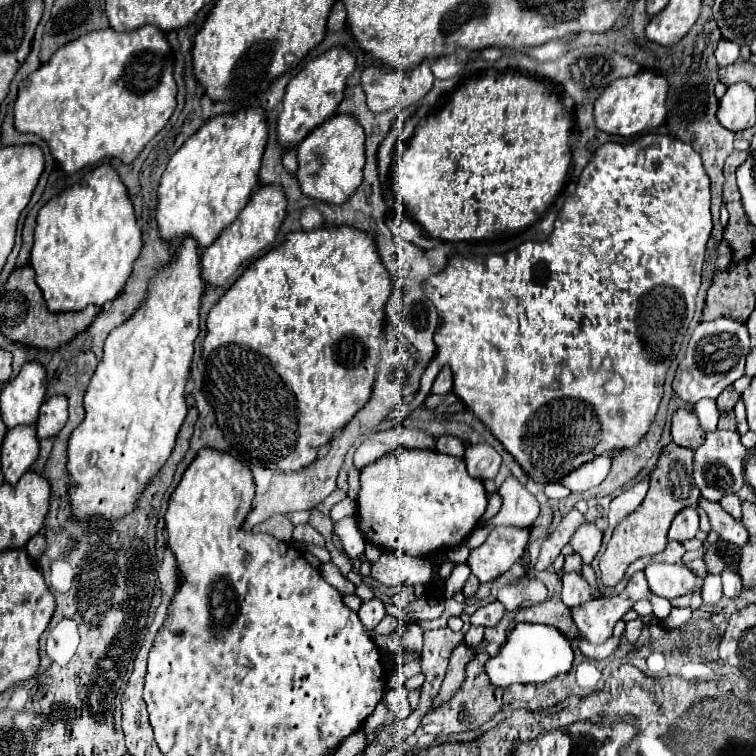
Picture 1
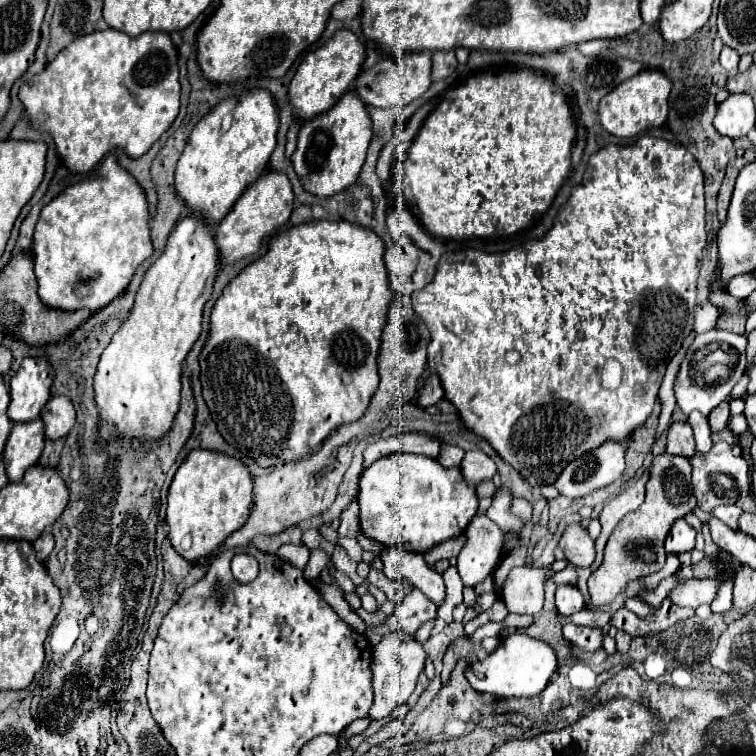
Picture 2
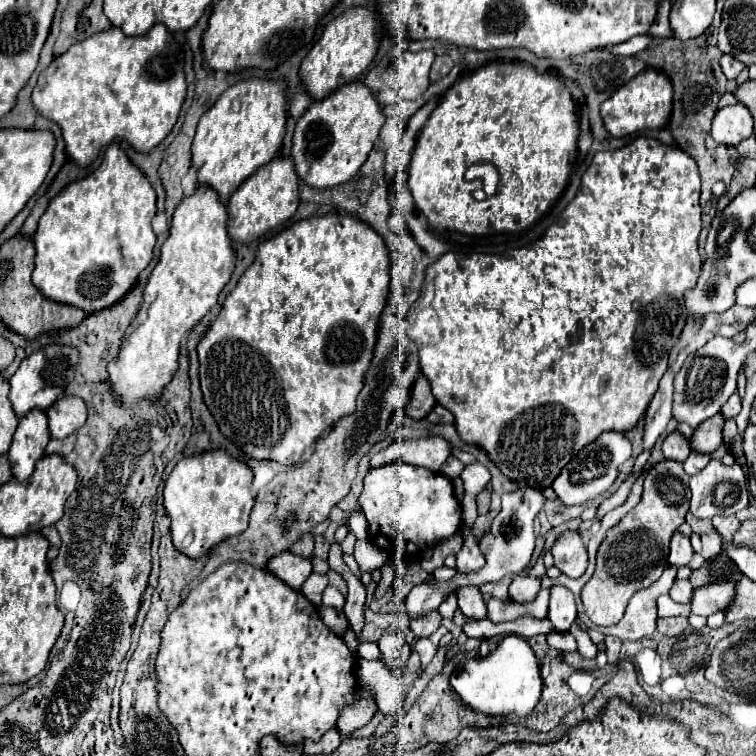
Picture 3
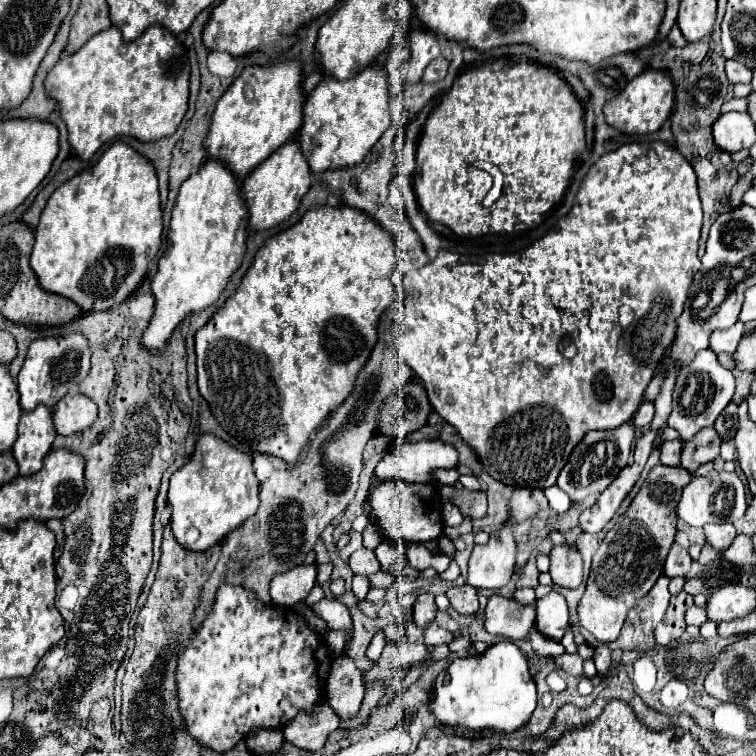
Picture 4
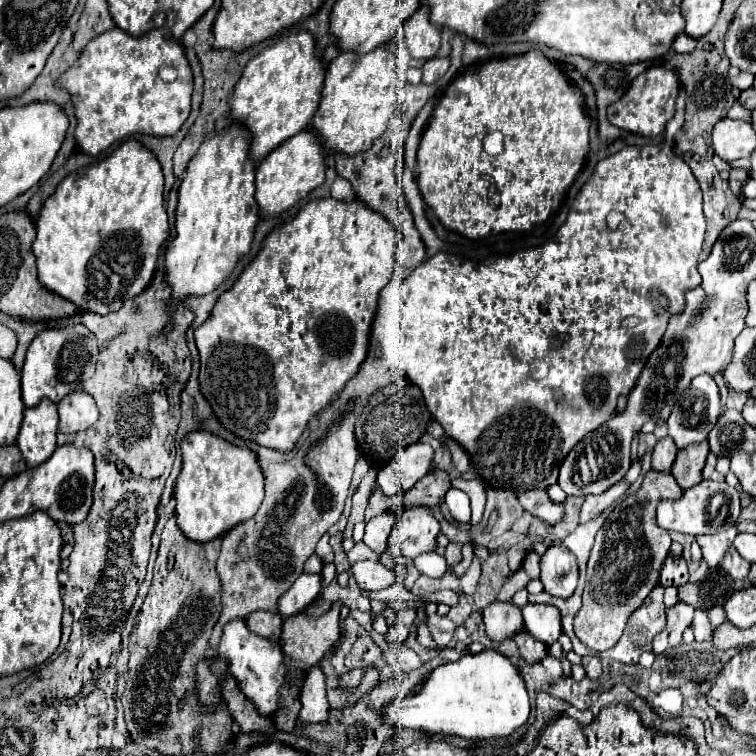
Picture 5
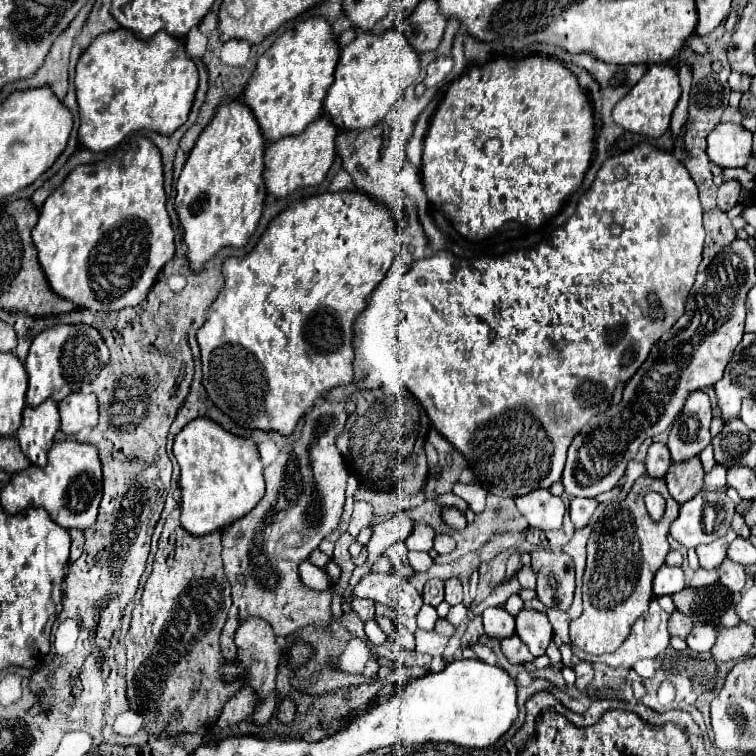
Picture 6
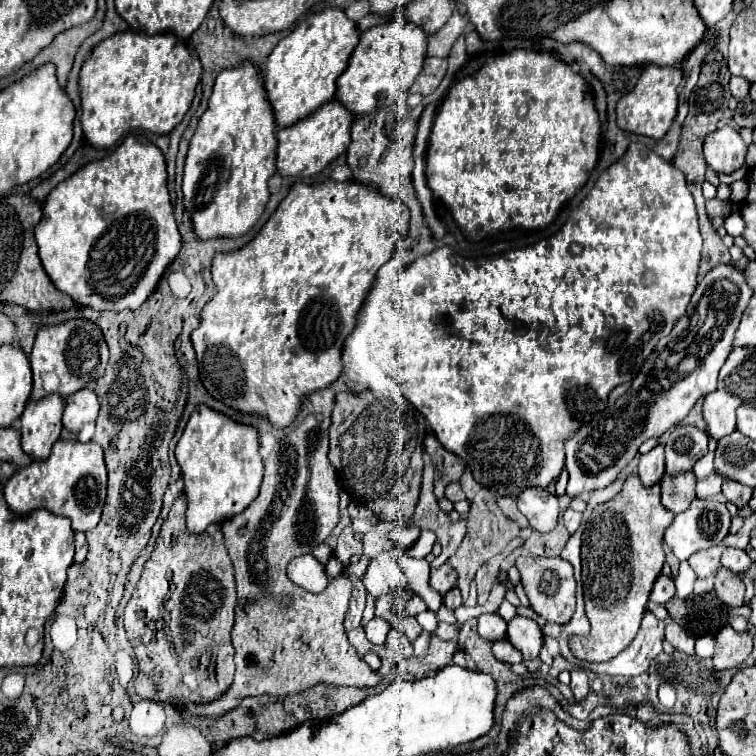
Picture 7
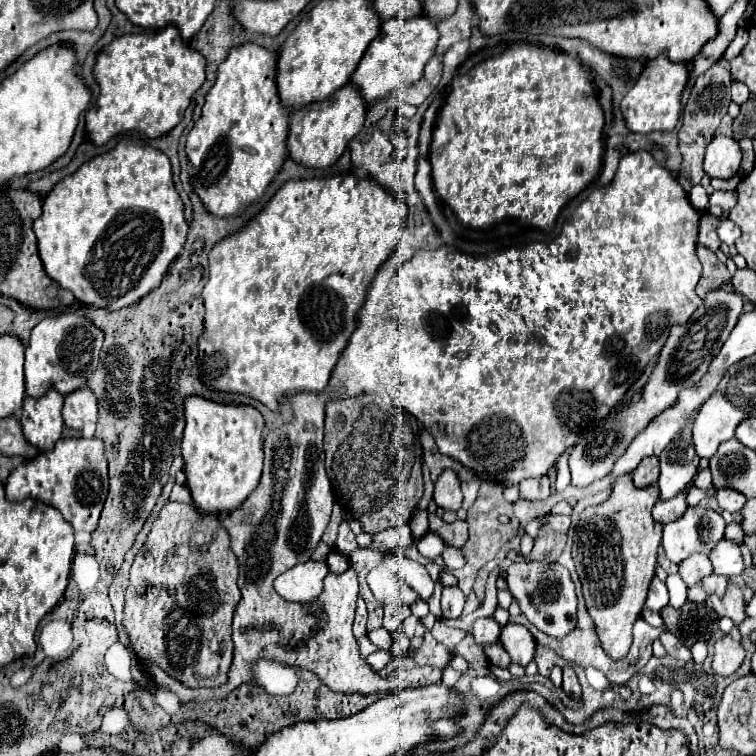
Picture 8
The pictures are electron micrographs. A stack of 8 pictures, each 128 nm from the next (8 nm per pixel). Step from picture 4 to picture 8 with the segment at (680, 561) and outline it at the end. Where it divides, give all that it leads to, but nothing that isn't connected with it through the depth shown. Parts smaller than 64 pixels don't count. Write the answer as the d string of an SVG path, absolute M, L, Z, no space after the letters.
M654 578L654 580L650 582L644 608L650 608L650 610L658 612L658 610L662 610L666 604L668 604L668 590L666 590L666 584L664 584L662 580Z

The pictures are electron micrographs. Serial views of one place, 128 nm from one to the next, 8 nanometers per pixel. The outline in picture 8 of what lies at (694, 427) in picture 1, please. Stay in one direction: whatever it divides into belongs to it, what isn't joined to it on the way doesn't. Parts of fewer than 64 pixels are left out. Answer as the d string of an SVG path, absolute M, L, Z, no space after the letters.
M648 456L648 458L644 458L644 460L638 464L638 468L632 472L634 486L638 486L638 488L646 488L646 486L656 484L658 474L660 474L660 468L658 468L658 458Z

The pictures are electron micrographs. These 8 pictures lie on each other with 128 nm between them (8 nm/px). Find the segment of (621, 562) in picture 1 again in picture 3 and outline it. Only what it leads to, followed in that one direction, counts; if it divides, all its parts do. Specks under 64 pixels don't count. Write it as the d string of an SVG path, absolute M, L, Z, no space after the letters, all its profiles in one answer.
M664 460L648 470L644 478L644 492L638 506L632 508L614 528L608 530L596 554L596 570L588 584L582 588L582 604L586 616L598 628L618 624L618 620L624 616L624 610L632 594L660 578L660 574L668 566L670 538L684 522L688 502L688 474L682 470L682 464Z

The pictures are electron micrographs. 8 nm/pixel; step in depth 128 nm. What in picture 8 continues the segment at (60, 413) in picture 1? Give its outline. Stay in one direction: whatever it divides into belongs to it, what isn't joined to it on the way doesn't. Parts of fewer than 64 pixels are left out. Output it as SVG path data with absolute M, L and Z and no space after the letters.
M84 386L64 396L62 418L64 418L64 424L74 430L82 430L86 422L96 422L98 406L96 406L96 396L90 392L90 388Z

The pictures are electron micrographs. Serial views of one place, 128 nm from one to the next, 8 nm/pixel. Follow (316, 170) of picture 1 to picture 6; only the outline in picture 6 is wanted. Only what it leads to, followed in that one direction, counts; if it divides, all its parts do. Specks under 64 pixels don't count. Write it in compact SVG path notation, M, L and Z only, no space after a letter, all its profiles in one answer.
M386 30L384 34L358 34L358 38L340 52L334 84L324 100L324 112L330 114L338 128L372 128L404 96L406 88L416 82L418 74L420 56L398 30Z

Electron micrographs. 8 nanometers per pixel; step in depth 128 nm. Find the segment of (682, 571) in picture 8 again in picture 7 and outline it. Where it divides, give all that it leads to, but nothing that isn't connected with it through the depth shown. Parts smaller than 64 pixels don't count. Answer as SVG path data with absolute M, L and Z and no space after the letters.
M718 544L708 550L700 550L688 558L688 564L694 570L696 578L708 578L710 574L716 574L716 570L720 568L722 550L724 550L724 546Z

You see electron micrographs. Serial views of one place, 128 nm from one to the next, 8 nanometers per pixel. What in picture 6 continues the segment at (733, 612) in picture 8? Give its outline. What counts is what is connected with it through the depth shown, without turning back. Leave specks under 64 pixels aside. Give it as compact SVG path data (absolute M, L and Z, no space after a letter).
M724 560L718 568L718 574L720 574L720 584L724 588L728 588L732 594L738 594L744 584L746 584L746 572L744 572L744 566L740 564L734 564L732 560Z

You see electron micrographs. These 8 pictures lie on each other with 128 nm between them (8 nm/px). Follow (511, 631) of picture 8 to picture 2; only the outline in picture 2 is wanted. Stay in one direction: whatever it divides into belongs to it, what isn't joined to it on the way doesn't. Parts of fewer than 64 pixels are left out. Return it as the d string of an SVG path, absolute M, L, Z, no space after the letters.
M564 584L556 588L556 610L560 616L572 616L574 612L580 612L582 608L584 608L584 600L576 586Z

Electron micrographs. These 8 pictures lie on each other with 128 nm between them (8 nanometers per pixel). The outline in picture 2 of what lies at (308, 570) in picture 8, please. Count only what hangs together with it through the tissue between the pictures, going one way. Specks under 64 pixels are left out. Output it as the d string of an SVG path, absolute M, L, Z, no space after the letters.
M286 544L286 546L282 546L278 552L276 552L276 556L278 558L284 558L288 564L292 564L292 566L296 566L298 570L306 570L306 564L308 564L308 556L310 556L310 550L304 546L304 544L300 544L300 546L294 546L294 544Z

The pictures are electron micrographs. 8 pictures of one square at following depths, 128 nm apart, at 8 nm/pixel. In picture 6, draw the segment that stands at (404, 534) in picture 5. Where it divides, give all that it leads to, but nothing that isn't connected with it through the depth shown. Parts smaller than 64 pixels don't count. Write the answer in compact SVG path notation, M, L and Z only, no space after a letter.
M416 524L414 532L404 540L408 550L418 550L418 552L428 552L432 548L434 540L434 530L426 524Z

